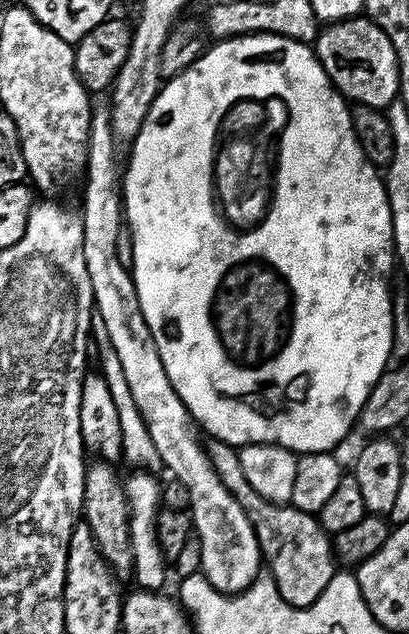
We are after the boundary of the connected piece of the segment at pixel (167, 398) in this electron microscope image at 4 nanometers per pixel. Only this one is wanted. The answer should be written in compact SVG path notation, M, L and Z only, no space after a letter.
M102 102L95 103L90 113L90 133L88 134L88 146L86 147L86 189L82 192L82 229L84 230L84 266L88 266L88 278L92 278L92 294L94 295L94 312L98 313L108 330L109 341L120 358L121 367L124 369L125 379L132 392L136 408L143 416L147 424L148 434L152 442L156 444L157 453L162 459L163 469L170 468L169 475L173 479L184 482L188 486L188 498L190 507L188 509L192 521L192 528L201 539L200 554L202 555L201 573L208 578L208 582L216 590L233 594L243 592L253 580L260 574L263 567L262 551L258 545L256 534L252 530L252 522L248 522L248 514L228 494L228 486L220 482L220 474L212 466L208 458L203 441L194 437L196 425L184 402L176 394L172 382L168 382L168 374L164 374L164 362L160 362L160 354L156 350L156 342L152 338L152 332L148 330L148 324L144 322L144 314L140 310L140 300L136 298L136 288L131 269L120 266L116 254L116 234L124 224L124 205L120 199L120 164L114 161L116 145L114 143L112 126L110 125L110 105Z

